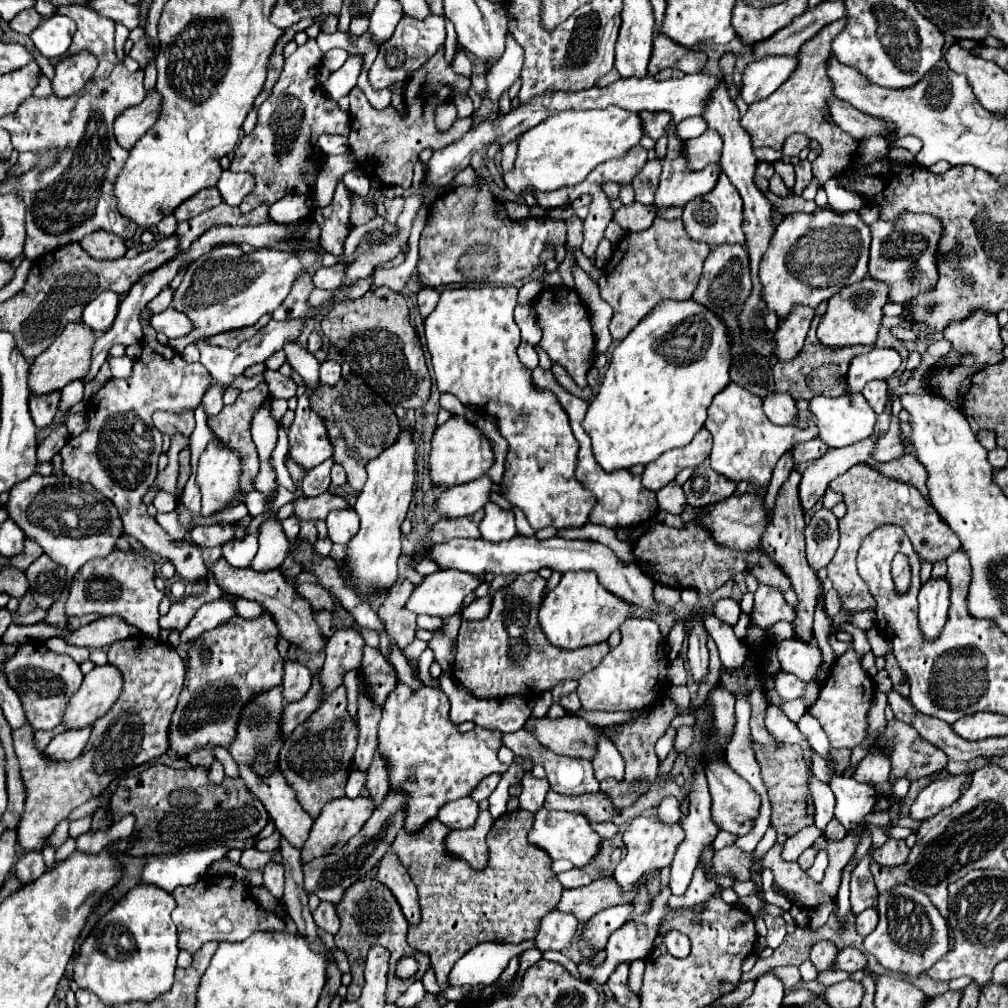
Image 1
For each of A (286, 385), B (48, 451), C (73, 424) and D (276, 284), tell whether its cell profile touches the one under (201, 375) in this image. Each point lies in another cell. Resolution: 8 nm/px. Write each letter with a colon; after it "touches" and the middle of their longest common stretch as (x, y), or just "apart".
A: apart
B: touches (63, 445)
C: touches (83, 429)
D: touches (173, 349)

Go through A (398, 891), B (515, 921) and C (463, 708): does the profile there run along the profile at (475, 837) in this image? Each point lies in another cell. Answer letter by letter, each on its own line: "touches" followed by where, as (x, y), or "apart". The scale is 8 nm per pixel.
A: apart
B: touches (464, 859)
C: apart

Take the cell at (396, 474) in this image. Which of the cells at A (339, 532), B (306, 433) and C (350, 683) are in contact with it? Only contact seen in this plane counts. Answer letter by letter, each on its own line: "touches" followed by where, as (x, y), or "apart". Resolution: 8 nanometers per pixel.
A: touches (359, 523)
B: apart
C: apart

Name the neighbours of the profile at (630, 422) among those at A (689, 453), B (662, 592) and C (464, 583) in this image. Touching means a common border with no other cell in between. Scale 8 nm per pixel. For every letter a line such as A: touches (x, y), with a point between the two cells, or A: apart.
A: touches (675, 447)
B: apart
C: apart

